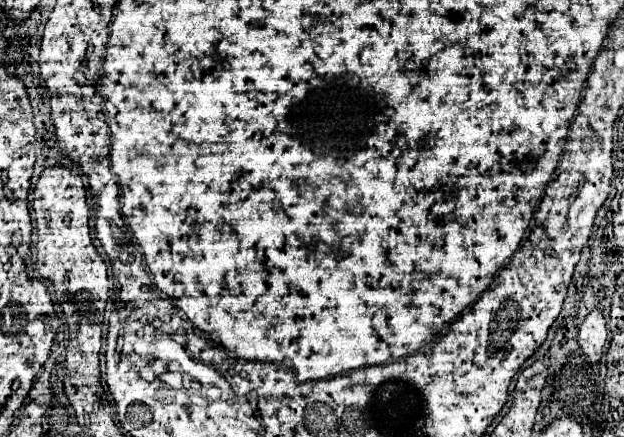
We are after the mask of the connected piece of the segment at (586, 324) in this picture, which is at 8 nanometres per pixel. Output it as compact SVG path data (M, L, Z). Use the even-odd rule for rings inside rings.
M593 309L579 327L579 347L583 353L597 363L603 355L603 345L607 341L607 319L603 317L601 309Z

